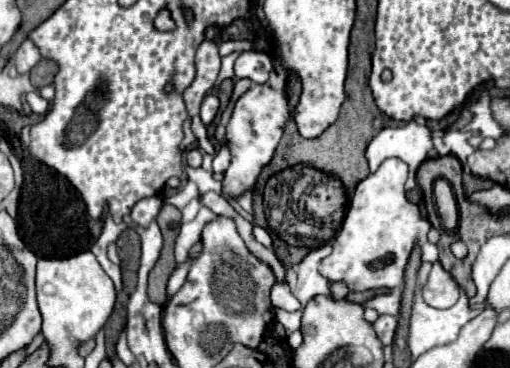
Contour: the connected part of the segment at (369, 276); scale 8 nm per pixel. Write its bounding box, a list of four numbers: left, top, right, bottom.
[319,158,438,290]

